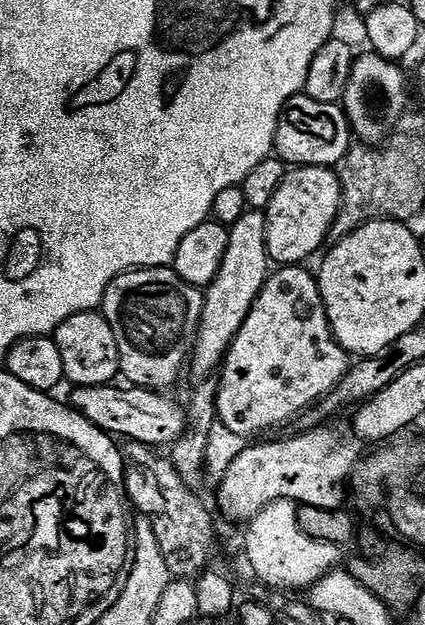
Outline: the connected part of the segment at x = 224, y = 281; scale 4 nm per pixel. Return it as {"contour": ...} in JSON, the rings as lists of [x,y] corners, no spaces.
{"contour":[[[249,210],[228,228],[226,258],[222,258],[222,266],[218,270],[215,282],[208,285],[204,292],[200,332],[196,336],[196,347],[193,348],[190,357],[190,372],[192,368],[193,374],[198,376],[196,378],[208,378],[217,371],[228,353],[229,345],[246,322],[262,286],[268,281],[270,261],[264,217],[263,211]]]}

